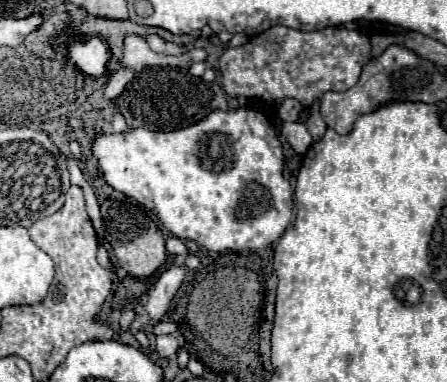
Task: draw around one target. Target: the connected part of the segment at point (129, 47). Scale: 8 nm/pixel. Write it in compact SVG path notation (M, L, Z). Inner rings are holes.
M128 36L124 40L124 52L120 58L120 64L130 68L130 70L142 70L142 68L150 68L150 66L190 66L198 60L204 60L206 52L204 50L192 50L192 52L184 52L180 56L164 56L164 54L156 54L150 50L148 42L140 36Z

